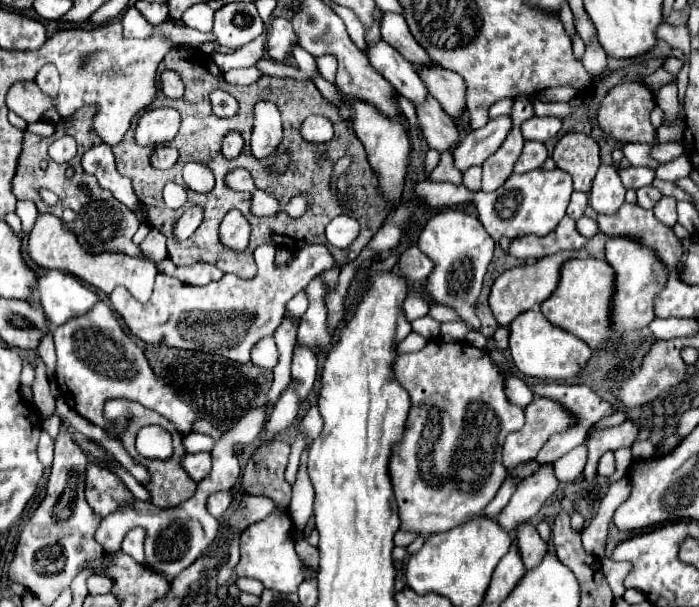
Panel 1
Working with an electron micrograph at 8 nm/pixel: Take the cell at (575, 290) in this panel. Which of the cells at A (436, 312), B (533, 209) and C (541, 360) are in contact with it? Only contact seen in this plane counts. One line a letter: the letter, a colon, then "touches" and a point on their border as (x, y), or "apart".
A: apart
B: apart
C: touches (564, 329)

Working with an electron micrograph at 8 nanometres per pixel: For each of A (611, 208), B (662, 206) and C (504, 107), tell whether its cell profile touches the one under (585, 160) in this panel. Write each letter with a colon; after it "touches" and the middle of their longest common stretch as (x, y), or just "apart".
A: touches (594, 178)
B: apart
C: apart

